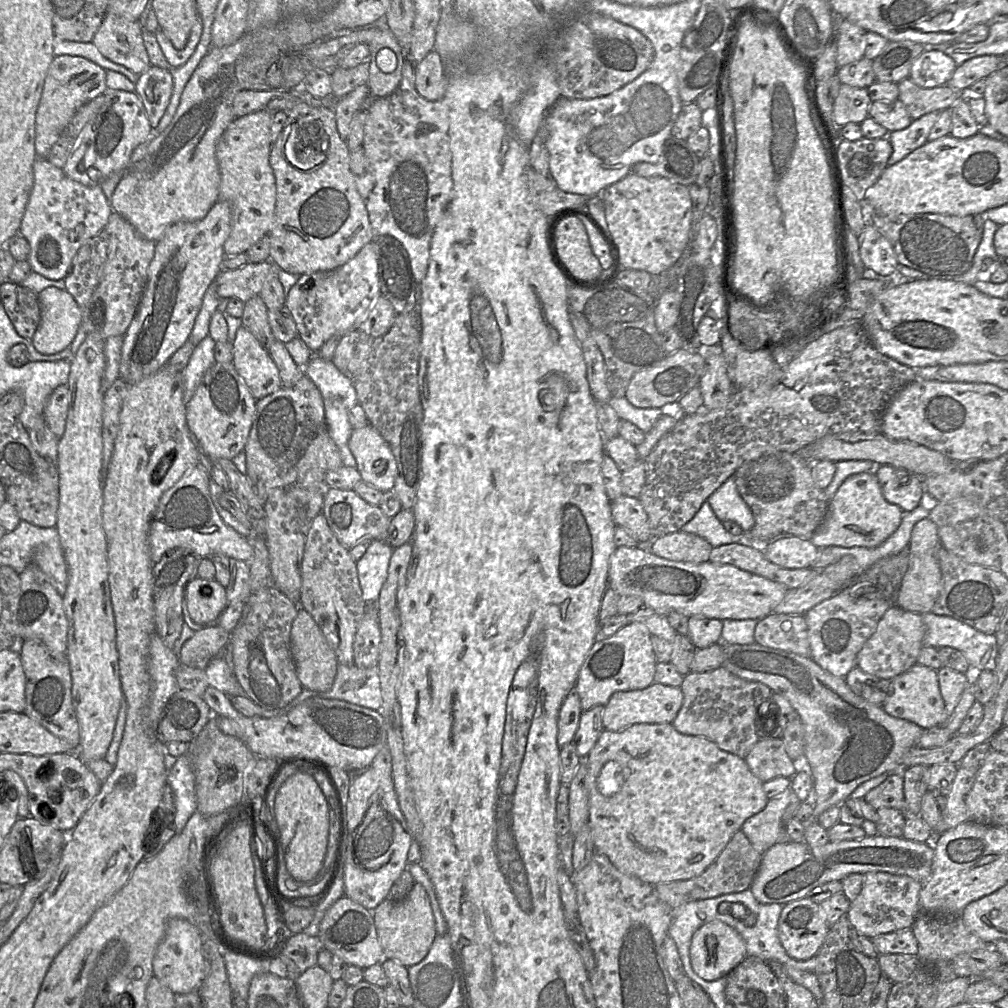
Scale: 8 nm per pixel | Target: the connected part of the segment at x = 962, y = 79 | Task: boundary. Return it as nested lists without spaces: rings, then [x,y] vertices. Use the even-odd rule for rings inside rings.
[[[994,55],[977,56],[957,66],[948,81],[952,89],[964,93],[978,80],[984,80],[1002,65],[1002,58]]]

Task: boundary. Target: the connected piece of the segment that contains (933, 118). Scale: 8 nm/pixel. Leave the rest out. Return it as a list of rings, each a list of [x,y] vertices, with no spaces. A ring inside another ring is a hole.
[[[930,112],[915,119],[905,129],[889,131],[887,138],[892,145],[892,154],[888,166],[901,161],[911,152],[924,145],[931,128],[939,118],[940,112]]]

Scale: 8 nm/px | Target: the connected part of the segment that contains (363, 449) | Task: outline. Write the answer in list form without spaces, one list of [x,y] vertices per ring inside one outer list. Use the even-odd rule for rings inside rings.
[[[371,424],[353,429],[348,442],[362,481],[382,492],[393,490],[397,464],[393,452]]]

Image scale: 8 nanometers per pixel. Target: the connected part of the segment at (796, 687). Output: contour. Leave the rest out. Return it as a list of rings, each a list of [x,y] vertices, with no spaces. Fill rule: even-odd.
[[[758,643],[753,644],[731,644],[724,645],[724,661],[723,667],[728,669],[731,673],[750,681],[758,681],[764,683],[775,693],[779,693],[784,696],[790,704],[797,711],[798,716],[804,726],[804,736],[805,736],[805,753],[804,753],[804,762],[803,766],[810,772],[813,781],[814,781],[814,790],[809,801],[812,802],[813,812],[808,819],[808,825],[810,823],[817,822],[819,816],[829,808],[833,806],[839,806],[846,799],[850,798],[851,793],[862,783],[877,777],[883,773],[893,773],[893,772],[902,772],[905,768],[902,765],[902,758],[904,754],[912,747],[917,746],[917,742],[921,735],[923,734],[923,728],[917,724],[893,717],[885,712],[883,706],[878,706],[872,704],[855,694],[850,686],[846,683],[844,677],[834,676],[827,670],[823,669],[819,664],[817,664],[811,657],[804,657],[793,652],[787,652],[781,649],[773,649],[770,647],[762,646]]]

